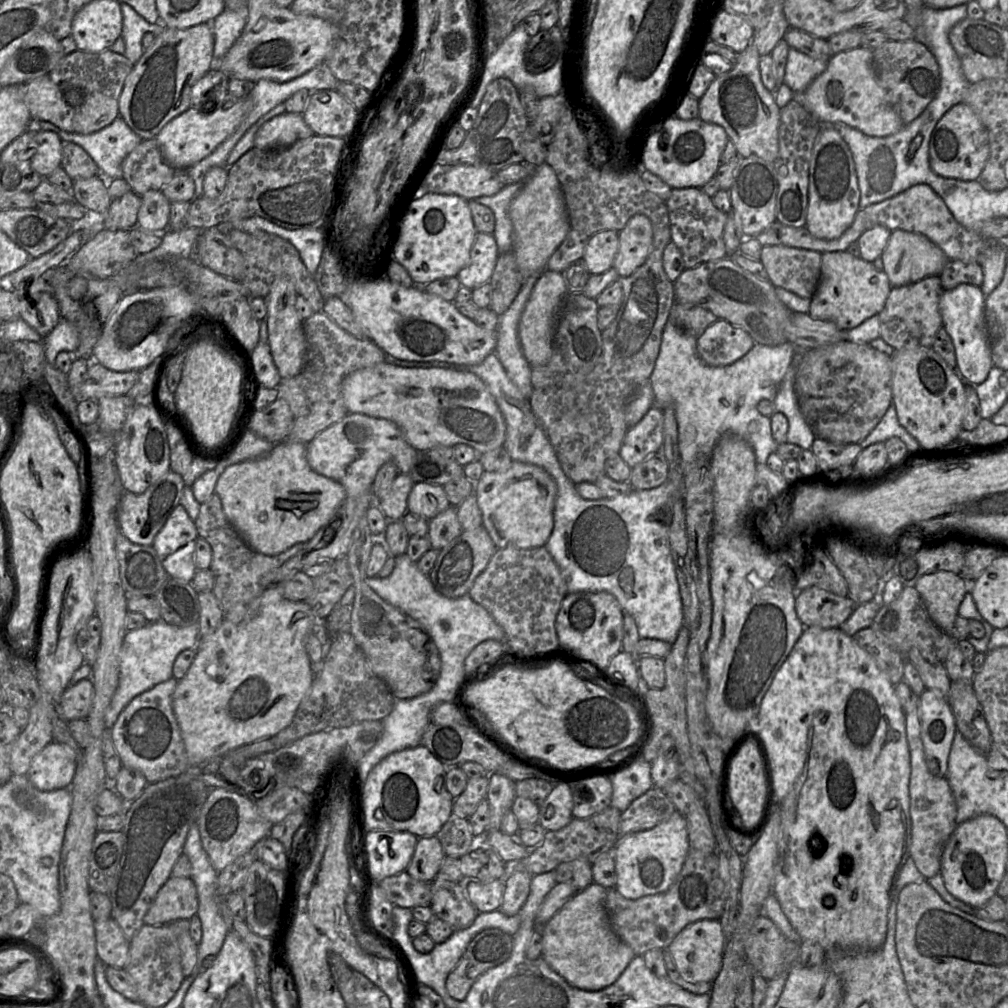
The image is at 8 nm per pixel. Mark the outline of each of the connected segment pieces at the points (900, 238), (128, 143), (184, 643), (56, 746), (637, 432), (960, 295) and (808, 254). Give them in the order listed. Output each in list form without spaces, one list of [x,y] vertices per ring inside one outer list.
[[[901,229],[891,232],[881,258],[883,271],[887,274],[892,287],[913,284],[928,276],[939,276],[949,261],[947,255],[926,236]]]
[[[121,116],[90,134],[67,132],[48,121],[34,122],[37,129],[55,132],[62,141],[81,146],[96,162],[101,174],[113,179],[122,178],[123,160],[142,141]]]
[[[159,620],[150,622],[140,629],[127,631],[119,653],[119,680],[116,691],[105,714],[105,727],[111,729],[123,708],[138,694],[151,689],[158,683],[173,677],[172,668],[177,655],[189,648],[194,648],[199,640],[199,621],[187,627],[169,625]]]
[[[52,741],[33,757],[27,777],[41,791],[70,787],[77,759],[68,745]]]
[[[653,406],[639,423],[627,430],[618,453],[630,468],[661,451],[663,425],[663,410]]]
[[[960,284],[954,289],[944,290],[939,300],[942,325],[952,339],[957,366],[973,386],[983,383],[993,367],[984,319],[985,298],[980,287]]]
[[[784,245],[763,246],[760,262],[775,287],[811,299],[821,277],[822,254]]]

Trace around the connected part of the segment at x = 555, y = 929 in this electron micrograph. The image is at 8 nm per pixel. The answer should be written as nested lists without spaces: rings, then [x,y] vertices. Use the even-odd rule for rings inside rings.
[[[596,883],[577,892],[544,926],[540,928],[543,938],[541,957],[552,970],[571,986],[586,991],[599,991],[613,984],[636,956],[632,948],[613,931],[604,901],[608,889]]]

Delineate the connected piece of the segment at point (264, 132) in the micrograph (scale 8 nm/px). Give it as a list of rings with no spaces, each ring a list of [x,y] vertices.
[[[284,112],[265,122],[257,131],[254,147],[286,148],[298,140],[315,135],[302,114]]]

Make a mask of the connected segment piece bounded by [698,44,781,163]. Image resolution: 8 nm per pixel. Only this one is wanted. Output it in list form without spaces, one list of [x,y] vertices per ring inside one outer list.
[[[752,44],[739,53],[734,67],[716,76],[699,99],[698,118],[723,127],[741,158],[755,155],[773,163],[779,152],[778,128],[781,109],[775,102],[774,93],[767,90],[761,81],[759,60],[760,55]]]

